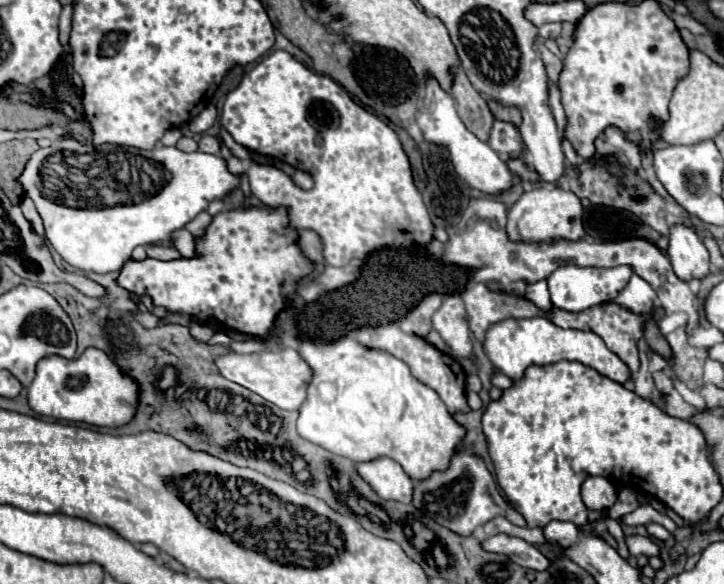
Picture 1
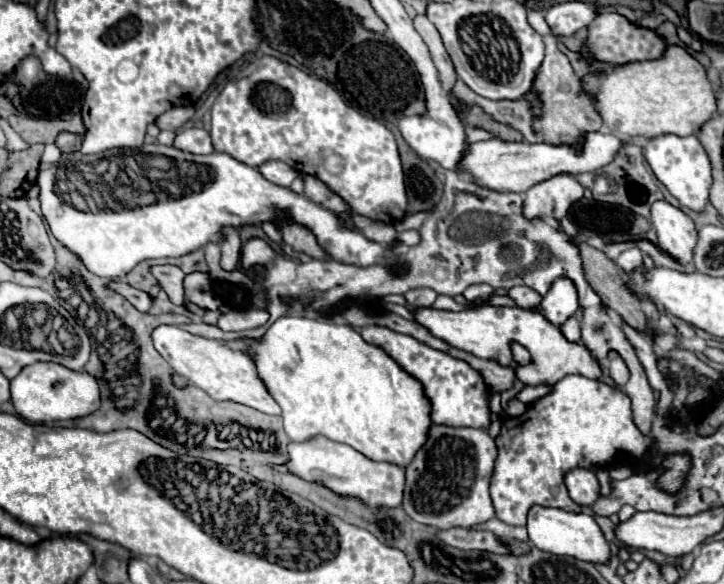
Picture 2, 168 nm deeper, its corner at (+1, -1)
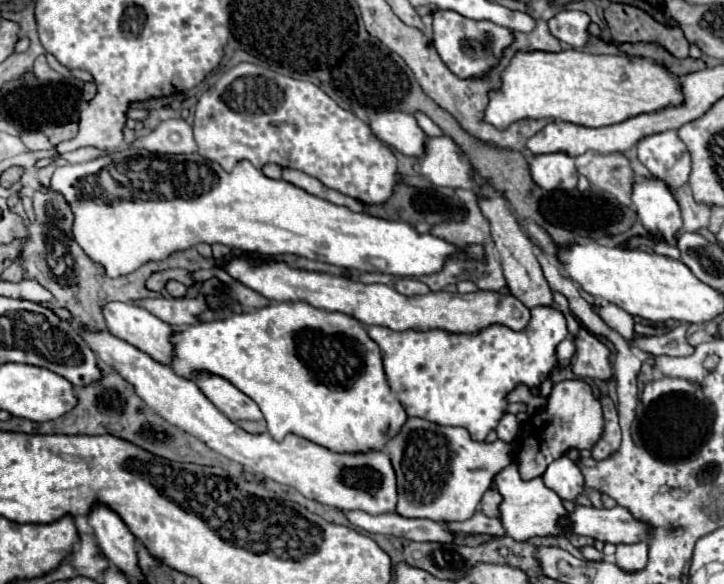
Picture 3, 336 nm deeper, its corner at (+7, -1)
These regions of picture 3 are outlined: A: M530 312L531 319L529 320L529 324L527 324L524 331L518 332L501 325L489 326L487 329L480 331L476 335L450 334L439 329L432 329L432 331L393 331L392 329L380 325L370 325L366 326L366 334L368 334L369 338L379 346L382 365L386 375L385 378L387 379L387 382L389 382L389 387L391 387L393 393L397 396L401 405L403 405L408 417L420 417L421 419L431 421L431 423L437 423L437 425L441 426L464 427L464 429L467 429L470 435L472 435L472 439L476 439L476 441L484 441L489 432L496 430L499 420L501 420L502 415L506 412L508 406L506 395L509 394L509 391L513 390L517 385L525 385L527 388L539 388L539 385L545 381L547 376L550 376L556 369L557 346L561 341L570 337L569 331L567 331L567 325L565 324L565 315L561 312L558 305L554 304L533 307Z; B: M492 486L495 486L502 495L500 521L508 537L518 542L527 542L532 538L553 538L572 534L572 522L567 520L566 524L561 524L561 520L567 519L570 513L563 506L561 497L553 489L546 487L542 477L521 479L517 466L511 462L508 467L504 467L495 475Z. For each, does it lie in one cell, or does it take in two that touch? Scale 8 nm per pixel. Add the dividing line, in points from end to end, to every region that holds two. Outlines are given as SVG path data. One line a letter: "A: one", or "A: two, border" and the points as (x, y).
A: one
B: one

